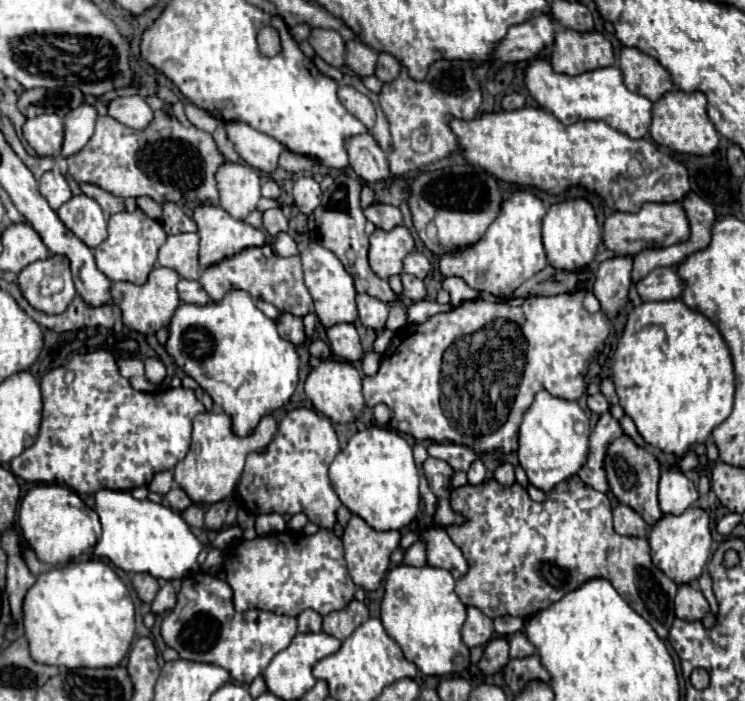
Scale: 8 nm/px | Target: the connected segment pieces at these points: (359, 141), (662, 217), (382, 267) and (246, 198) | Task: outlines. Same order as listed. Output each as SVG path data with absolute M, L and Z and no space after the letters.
M356 134L344 140L350 166L366 182L378 182L388 178L390 170L386 168L386 152L370 134Z
M646 202L638 212L614 212L604 220L602 242L618 256L636 256L644 248L664 248L688 240L690 226L680 202Z
M394 226L392 230L376 228L370 236L368 262L374 274L388 278L402 274L402 258L414 250L414 240L406 226Z
M226 162L216 172L220 206L234 218L244 220L260 200L260 176L248 164Z

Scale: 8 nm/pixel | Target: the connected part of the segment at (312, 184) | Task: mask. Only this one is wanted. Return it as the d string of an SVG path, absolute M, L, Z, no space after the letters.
M302 176L294 182L294 206L302 214L310 216L314 208L318 208L320 200L322 200L322 190L314 178Z

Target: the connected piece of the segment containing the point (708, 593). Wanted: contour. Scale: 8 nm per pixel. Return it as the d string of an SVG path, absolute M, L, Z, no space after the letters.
M702 572L702 576L698 578L698 584L700 584L700 590L702 590L702 594L706 596L706 600L708 600L708 604L710 604L711 612L718 612L718 602L716 602L716 598L714 598L714 594L712 594L712 578L710 578L710 574L708 572Z

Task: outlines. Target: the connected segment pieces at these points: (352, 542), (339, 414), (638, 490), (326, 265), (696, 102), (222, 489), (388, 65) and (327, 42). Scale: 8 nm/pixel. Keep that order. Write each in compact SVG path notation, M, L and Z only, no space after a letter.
M352 516L344 528L342 542L344 542L344 556L348 562L348 570L350 570L350 576L354 578L354 582L358 586L362 586L364 590L376 590L388 572L390 554L398 548L400 532L398 530L378 532L378 530L370 528L360 516Z
M322 360L316 368L310 370L310 374L304 382L304 392L306 392L306 398L312 402L316 412L320 412L326 418L340 422L340 424L356 420L364 410L362 376L360 376L360 370L352 362Z
M622 434L620 438L608 444L608 450L604 456L604 468L608 476L608 486L612 494L618 498L618 502L634 508L650 526L662 518L662 510L658 508L658 496L656 496L660 464L646 446L638 446L630 436Z
M306 240L298 244L300 248L300 260L304 268L304 282L306 288L310 290L310 296L316 306L316 314L320 322L328 328L330 324L338 322L354 322L358 318L358 308L356 308L356 288L352 276L346 272L342 262L330 252L328 248L320 246L314 240Z
M678 88L662 94L656 102L652 102L650 136L660 146L684 154L698 154L698 156L706 156L714 152L720 140L714 124L706 114L706 96L702 92L682 92Z
M202 412L194 418L194 432L192 432L192 444L190 452L184 460L180 460L174 468L174 480L186 490L186 494L192 498L192 502L202 504L214 504L222 500L222 496L230 496L234 492L242 470L246 456L250 452L266 448L270 440L274 438L274 432L278 430L278 424L272 416L262 416L260 424L254 428L248 436L238 436L232 432L232 418L224 412Z
M380 52L378 54L378 64L376 64L376 72L374 76L380 80L380 82L390 82L398 76L400 72L400 62L392 56L392 54L386 54L386 52Z
M312 28L310 36L308 36L310 46L314 48L314 52L328 62L330 66L340 68L344 64L344 40L338 32L334 30L324 30L324 28Z

